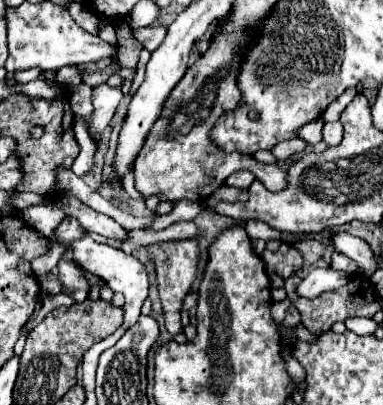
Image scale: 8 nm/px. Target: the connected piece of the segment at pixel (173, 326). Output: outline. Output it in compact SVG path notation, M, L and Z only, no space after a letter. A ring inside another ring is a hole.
M166 241L162 245L148 245L150 255L156 261L156 275L158 275L158 289L160 289L160 299L164 305L164 315L166 315L166 329L170 335L178 335L184 331L180 323L180 309L182 309L182 299L186 297L194 275L196 275L196 263L198 263L198 245L196 241Z

